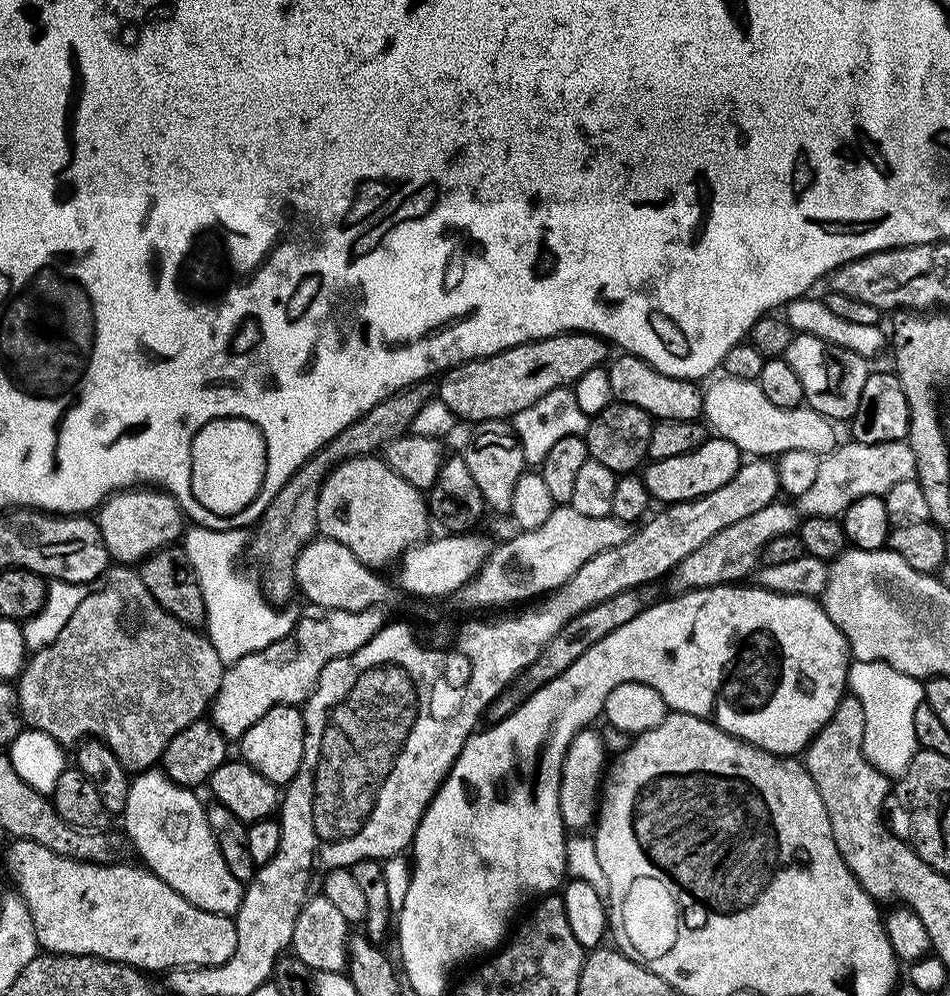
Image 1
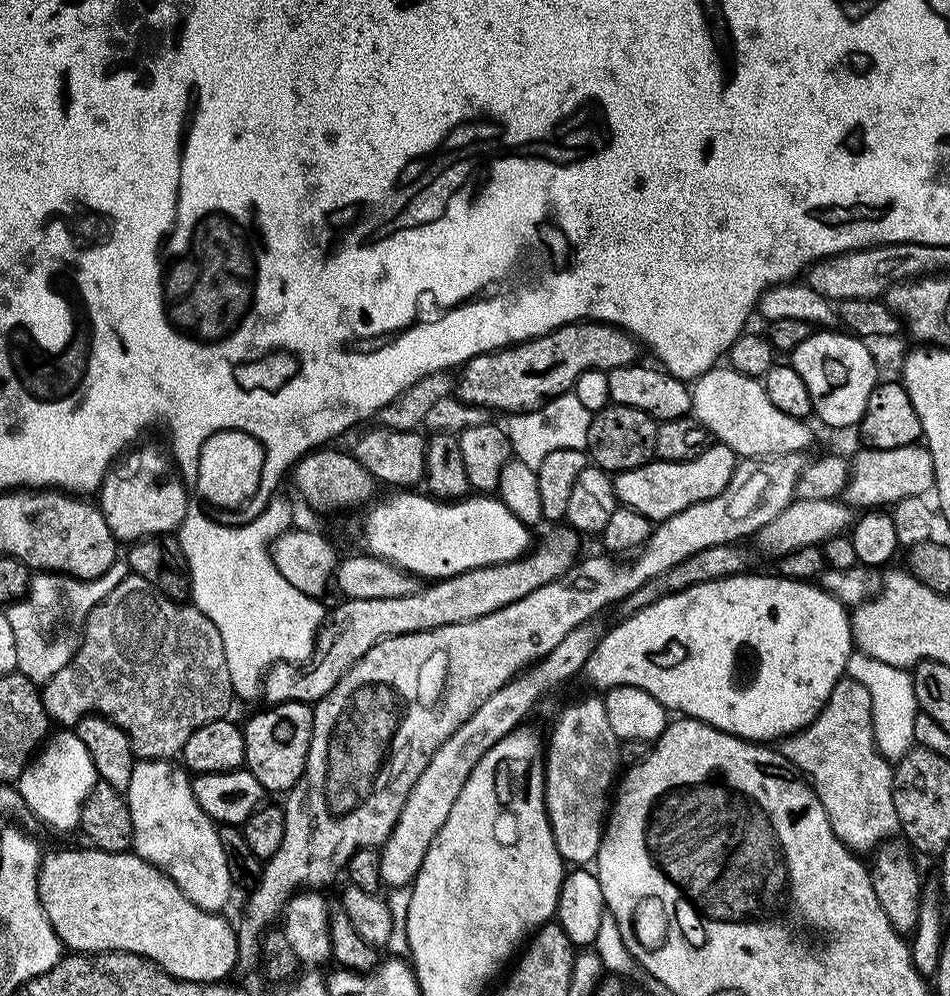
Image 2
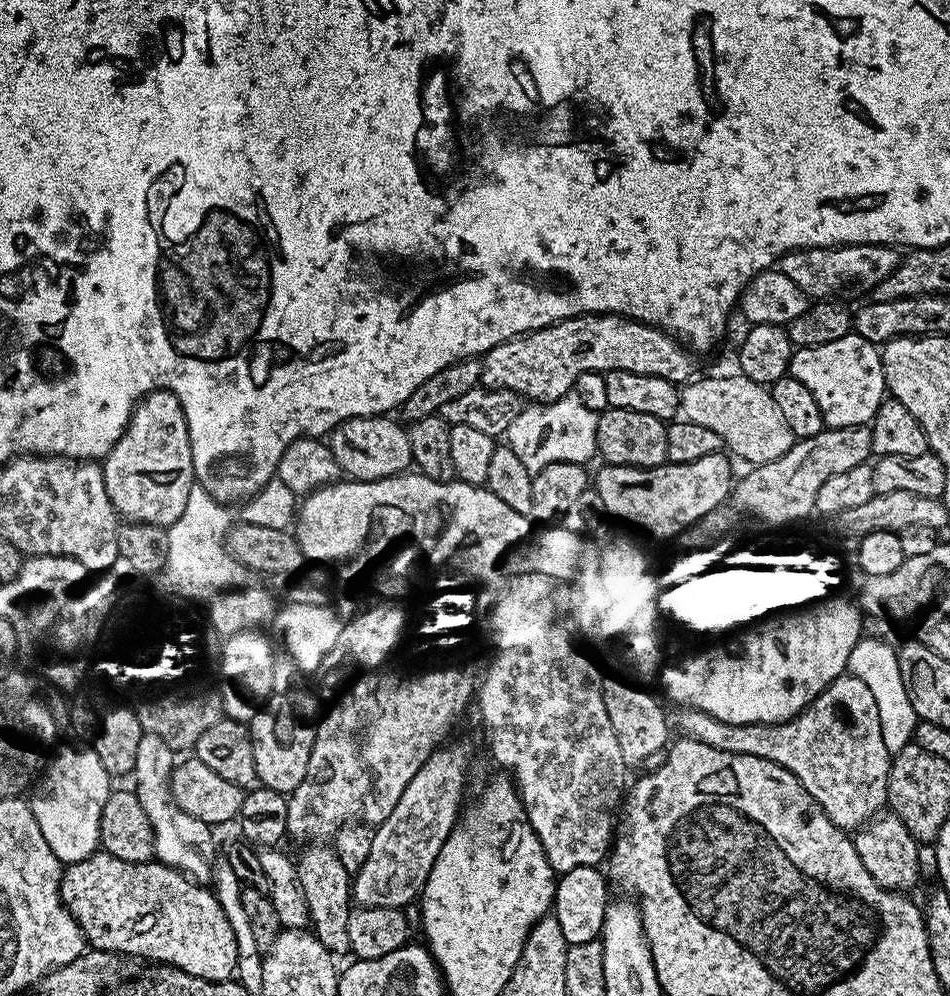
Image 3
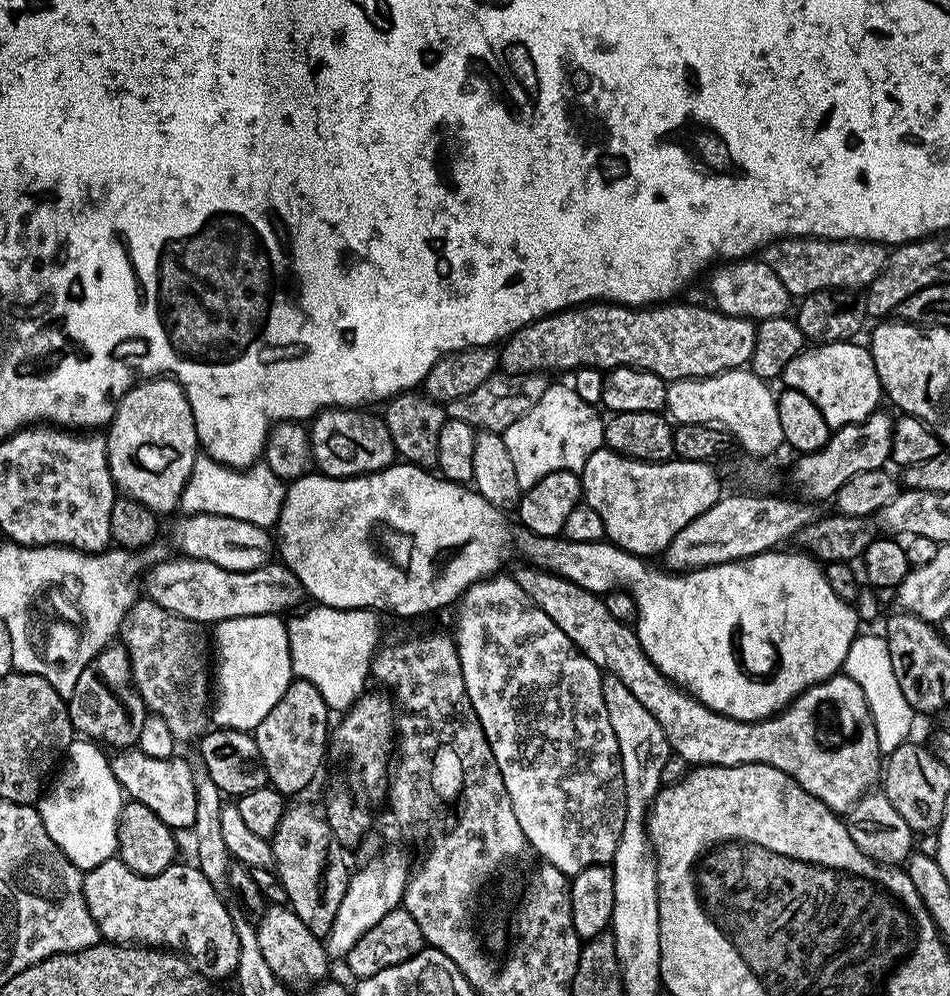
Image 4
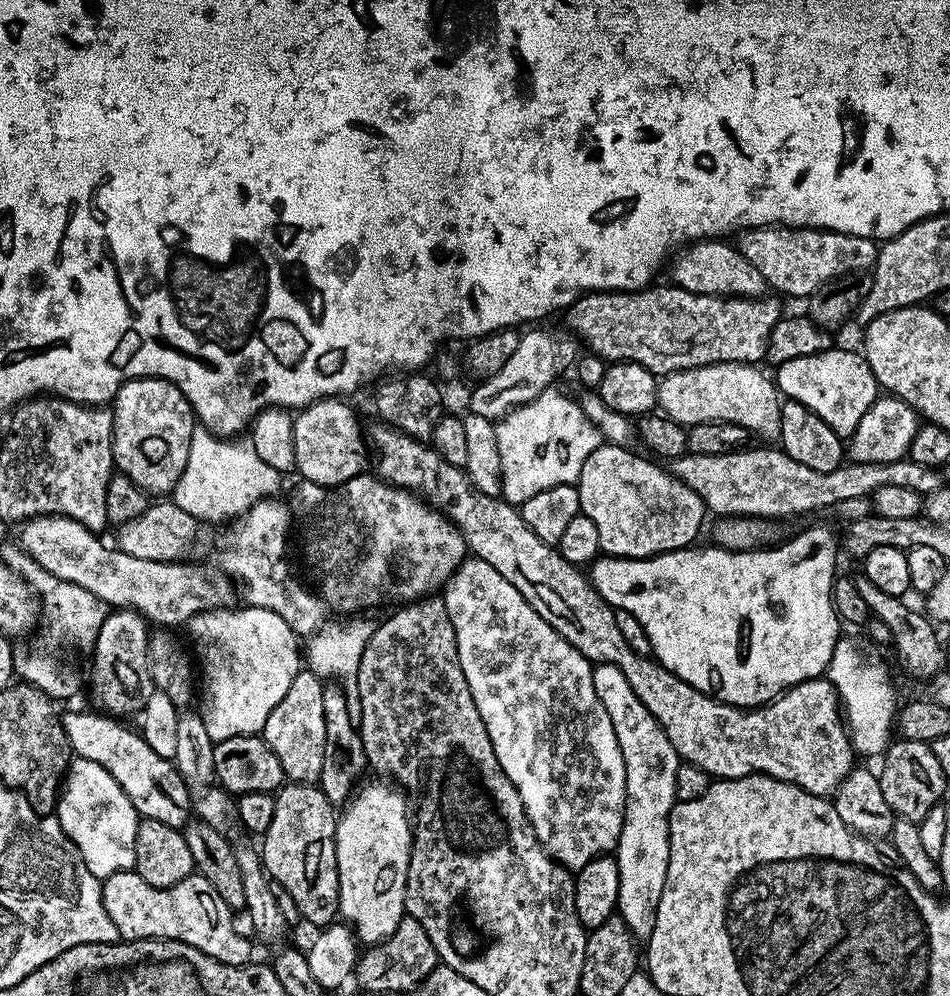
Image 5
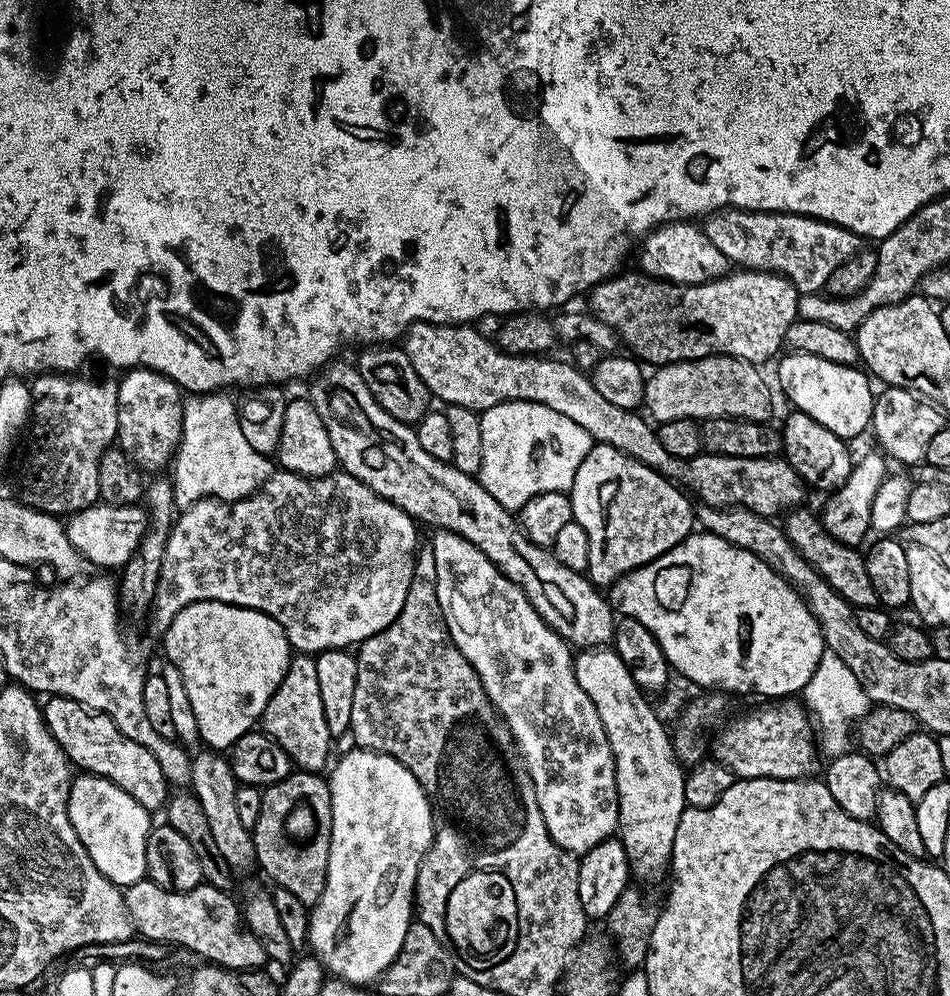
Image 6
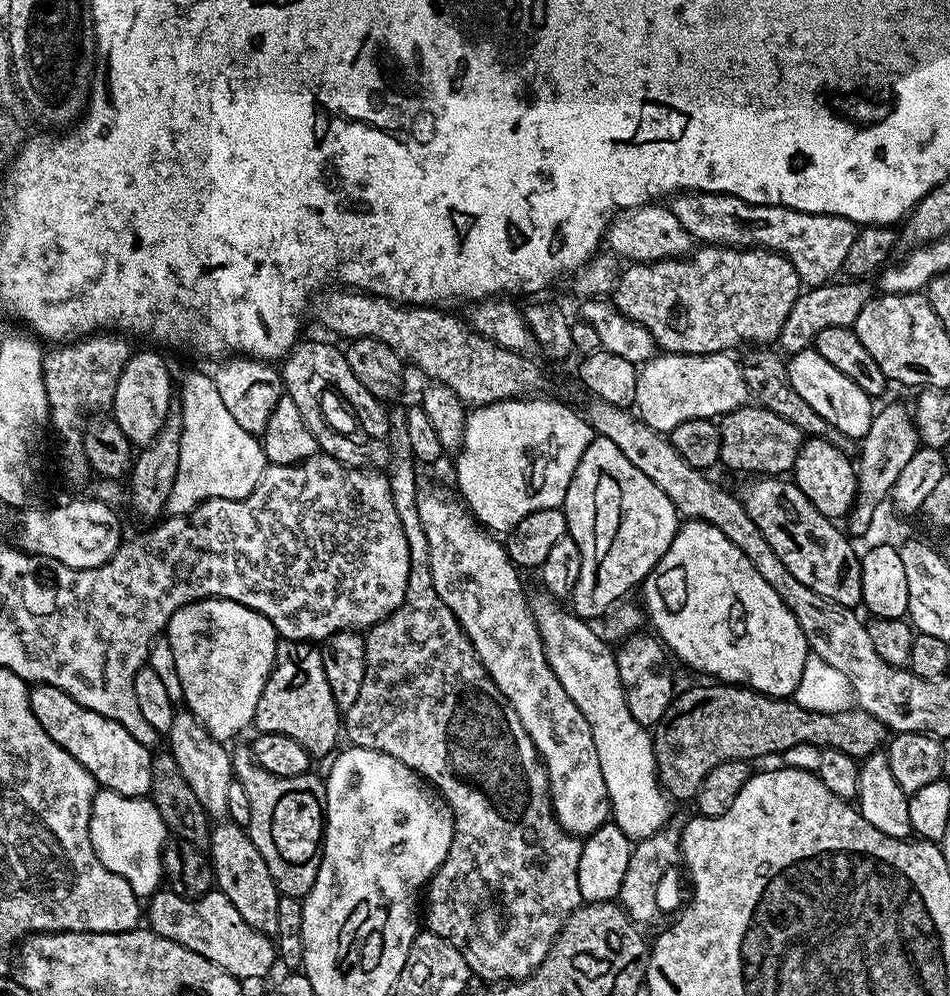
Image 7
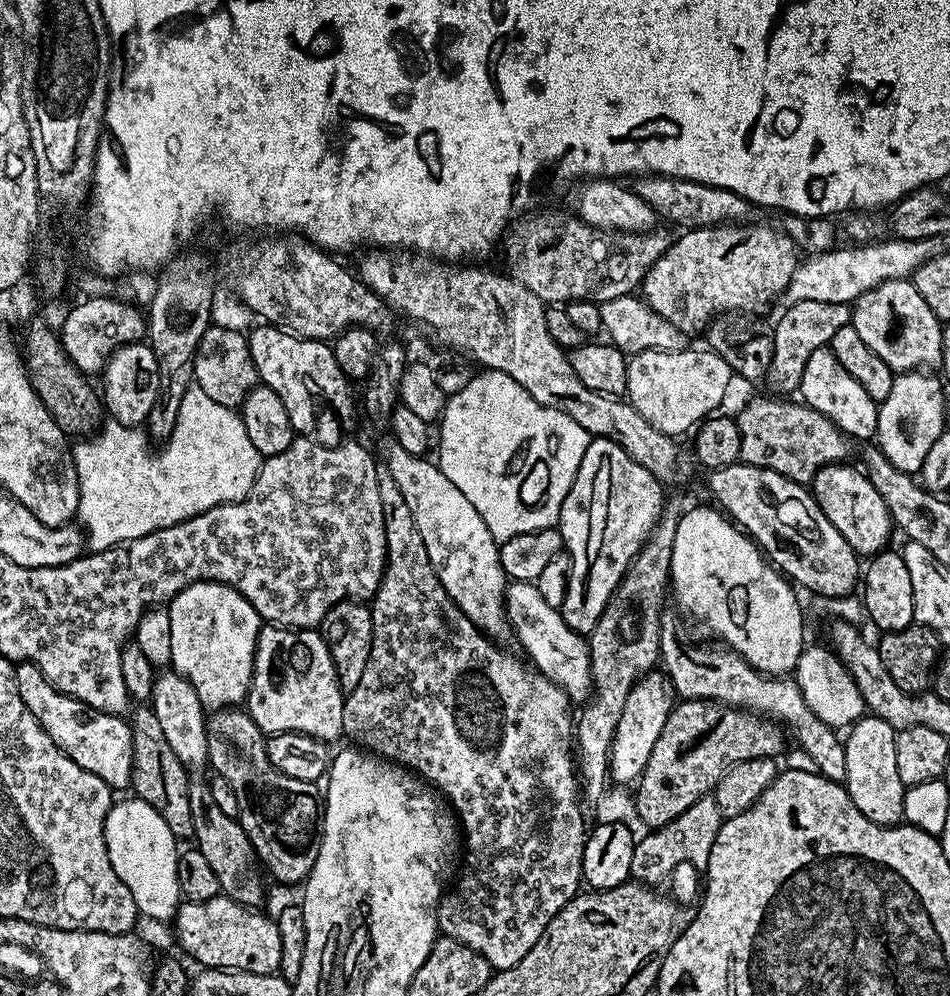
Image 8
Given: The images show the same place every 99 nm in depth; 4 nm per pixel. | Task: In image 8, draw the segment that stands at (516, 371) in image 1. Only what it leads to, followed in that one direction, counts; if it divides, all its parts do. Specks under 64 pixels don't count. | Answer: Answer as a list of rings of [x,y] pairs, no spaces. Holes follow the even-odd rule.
[[[733,222],[714,224],[703,228],[689,228],[681,231],[680,237],[668,245],[666,254],[650,266],[642,285],[642,298],[666,322],[678,326],[685,334],[703,333],[709,320],[722,312],[755,313],[756,308],[764,308],[775,296],[783,297],[788,290],[788,283],[794,278],[798,263],[796,243],[779,227],[771,228],[768,224],[753,222]]]

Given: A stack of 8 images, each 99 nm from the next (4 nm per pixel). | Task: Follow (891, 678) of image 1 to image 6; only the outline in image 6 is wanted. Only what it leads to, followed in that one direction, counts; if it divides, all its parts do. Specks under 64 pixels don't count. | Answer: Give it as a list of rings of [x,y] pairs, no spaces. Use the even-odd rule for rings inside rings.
[[[824,651],[810,682],[804,687],[802,700],[815,723],[824,727],[824,737],[821,735],[818,740],[819,747],[823,751],[825,748],[829,752],[827,755],[832,758],[846,756],[853,751],[854,725],[868,713],[870,701],[858,678],[854,678],[854,674],[842,662],[842,658],[838,658],[838,654]]]

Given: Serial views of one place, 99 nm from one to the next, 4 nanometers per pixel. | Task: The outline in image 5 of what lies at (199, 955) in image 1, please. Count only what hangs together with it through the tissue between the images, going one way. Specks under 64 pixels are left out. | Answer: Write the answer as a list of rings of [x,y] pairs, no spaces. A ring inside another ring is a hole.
[[[134,870],[131,871],[131,872],[115,872],[114,875],[108,877],[107,880],[103,881],[103,884],[102,884],[102,906],[101,906],[101,909],[103,910],[104,917],[106,918],[108,924],[111,925],[113,933],[115,933],[115,935],[117,937],[119,937],[119,939],[121,941],[134,940],[134,939],[137,939],[137,938],[151,938],[151,939],[154,939],[154,940],[179,940],[181,944],[189,944],[189,946],[191,946],[192,948],[197,948],[201,952],[201,954],[203,954],[203,956],[208,956],[210,959],[215,960],[216,963],[218,963],[218,964],[244,964],[245,961],[247,961],[246,958],[248,956],[248,940],[249,940],[249,937],[246,935],[246,932],[245,932],[245,936],[246,937],[244,937],[244,932],[243,932],[242,929],[240,929],[239,922],[236,921],[237,913],[230,906],[226,906],[226,902],[222,902],[222,898],[218,898],[217,892],[214,891],[214,886],[210,886],[210,882],[206,882],[206,878],[202,878],[201,876],[199,876],[199,874],[193,874],[191,876],[188,876],[182,882],[178,882],[177,884],[175,884],[174,886],[170,886],[169,888],[155,888],[154,886],[150,886],[150,882],[146,882]]]

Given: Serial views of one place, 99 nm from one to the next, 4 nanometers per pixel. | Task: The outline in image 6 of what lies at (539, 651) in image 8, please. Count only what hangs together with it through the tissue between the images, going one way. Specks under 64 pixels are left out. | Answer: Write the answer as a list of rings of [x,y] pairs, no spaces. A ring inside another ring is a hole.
[[[611,647],[589,648],[575,657],[578,686],[586,690],[610,742],[616,763],[618,786],[618,839],[628,855],[633,877],[656,880],[669,871],[674,834],[684,809],[685,769],[672,748],[669,729],[648,705],[649,697],[641,692],[626,662]]]

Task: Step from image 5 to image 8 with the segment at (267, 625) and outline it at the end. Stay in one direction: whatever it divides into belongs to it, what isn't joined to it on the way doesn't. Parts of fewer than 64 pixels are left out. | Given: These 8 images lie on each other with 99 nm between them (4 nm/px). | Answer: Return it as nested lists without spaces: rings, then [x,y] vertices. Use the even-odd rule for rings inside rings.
[[[199,580],[186,586],[167,605],[170,614],[171,667],[194,686],[205,709],[219,710],[243,705],[256,657],[256,635],[262,621],[254,606],[236,588],[216,580]]]

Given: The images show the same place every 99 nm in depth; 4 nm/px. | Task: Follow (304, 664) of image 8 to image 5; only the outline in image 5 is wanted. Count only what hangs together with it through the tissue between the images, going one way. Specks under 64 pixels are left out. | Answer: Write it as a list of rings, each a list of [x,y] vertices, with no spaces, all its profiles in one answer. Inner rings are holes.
[[[301,670],[290,682],[290,690],[282,697],[282,702],[270,710],[262,733],[265,742],[274,750],[278,762],[282,762],[285,777],[294,784],[316,784],[322,774],[322,758],[326,754],[326,718],[322,718],[322,680],[309,670]]]

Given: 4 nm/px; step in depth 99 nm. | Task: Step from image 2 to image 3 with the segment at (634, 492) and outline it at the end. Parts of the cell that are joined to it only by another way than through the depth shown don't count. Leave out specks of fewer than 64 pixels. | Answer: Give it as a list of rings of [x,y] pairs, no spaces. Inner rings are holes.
[[[723,451],[706,454],[706,458],[698,458],[698,462],[685,464],[659,464],[657,468],[631,468],[630,466],[614,466],[604,464],[601,472],[594,476],[594,487],[598,498],[602,498],[602,506],[606,506],[609,517],[625,520],[644,532],[649,532],[656,540],[671,541],[684,529],[699,523],[704,516],[721,507],[731,497],[734,475],[733,461]]]

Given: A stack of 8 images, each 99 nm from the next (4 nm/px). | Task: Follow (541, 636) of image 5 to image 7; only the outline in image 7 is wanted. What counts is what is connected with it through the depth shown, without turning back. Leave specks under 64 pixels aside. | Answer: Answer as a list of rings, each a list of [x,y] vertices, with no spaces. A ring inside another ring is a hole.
[[[424,486],[421,487],[420,493],[418,494],[418,518],[422,518],[422,530],[426,530],[426,542],[428,543],[428,553],[430,554],[430,562],[428,565],[430,566],[430,574],[434,578],[434,590],[438,590],[438,598],[442,598],[442,602],[446,602],[446,606],[450,606],[454,618],[458,618],[462,630],[470,638],[477,658],[480,659],[482,666],[490,674],[494,686],[498,686],[498,690],[502,690],[502,694],[510,702],[510,706],[514,706],[514,710],[518,714],[518,718],[522,722],[526,734],[530,734],[530,738],[536,747],[536,753],[540,755],[540,759],[544,762],[544,769],[548,771],[548,789],[552,795],[552,809],[556,815],[556,821],[560,823],[571,836],[587,838],[591,832],[598,830],[604,824],[609,823],[610,820],[608,791],[606,790],[606,782],[602,778],[602,766],[598,766],[598,754],[594,750],[594,738],[590,730],[590,722],[586,722],[582,710],[578,710],[578,706],[574,706],[574,702],[570,702],[570,694],[566,694],[566,690],[562,690],[562,682],[558,682],[558,678],[546,658],[544,647],[538,634],[538,626],[532,617],[529,597],[527,595],[524,597],[524,588],[520,585],[519,578],[516,577],[516,575],[518,575],[518,569],[510,557],[508,557],[507,547],[505,547],[501,541],[499,544],[499,542],[496,541],[499,539],[497,539],[495,535],[485,531],[485,529],[469,515],[465,505],[461,503],[459,499],[456,500],[451,500],[440,488],[427,488],[427,486]]]

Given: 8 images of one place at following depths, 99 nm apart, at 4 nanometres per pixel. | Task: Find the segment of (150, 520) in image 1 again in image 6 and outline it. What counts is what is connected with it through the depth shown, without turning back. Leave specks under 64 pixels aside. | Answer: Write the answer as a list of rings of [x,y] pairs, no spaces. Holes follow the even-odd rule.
[[[133,368],[125,376],[128,377],[119,381],[116,440],[119,448],[136,463],[137,468],[148,474],[156,474],[164,470],[167,464],[169,467],[173,463],[176,449],[180,447],[180,435],[184,429],[182,392],[174,381],[161,372],[153,372],[151,368]]]

